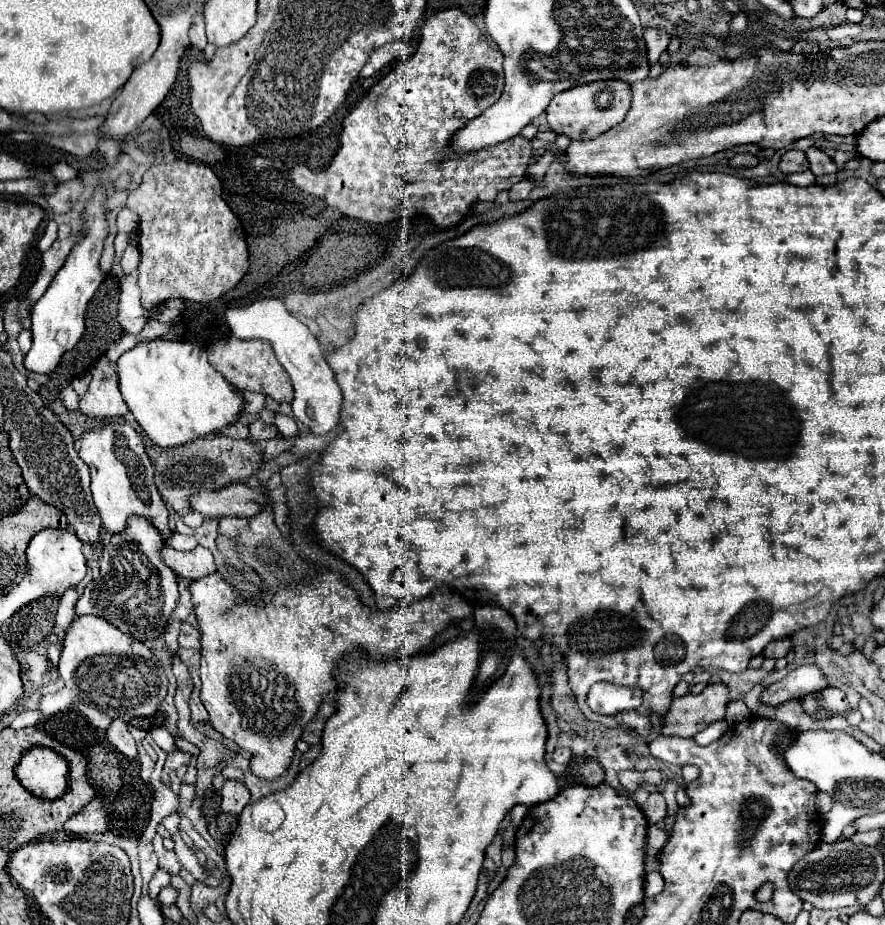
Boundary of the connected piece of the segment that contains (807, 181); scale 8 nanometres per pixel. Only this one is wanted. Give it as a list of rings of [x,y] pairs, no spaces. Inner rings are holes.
[[[806,170],[806,172],[800,172],[800,174],[790,174],[790,176],[786,176],[786,180],[790,184],[796,184],[796,186],[810,186],[810,184],[814,184],[816,178],[810,170]]]

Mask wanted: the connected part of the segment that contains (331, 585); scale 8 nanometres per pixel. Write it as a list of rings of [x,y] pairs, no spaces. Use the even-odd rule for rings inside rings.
[[[218,572],[202,576],[190,584],[190,596],[200,620],[202,634],[202,660],[200,700],[210,714],[212,726],[228,740],[236,742],[250,754],[250,770],[258,778],[276,780],[292,764],[296,742],[300,740],[306,724],[316,716],[322,696],[340,686],[336,678],[338,662],[354,650],[360,650],[368,662],[386,662],[404,656],[416,656],[429,649],[432,640],[444,632],[456,618],[468,618],[472,608],[452,590],[436,590],[434,594],[416,600],[404,610],[368,610],[358,602],[358,594],[340,582],[338,574],[320,574],[314,582],[300,588],[282,588],[278,592],[264,592],[260,600],[242,602],[236,590],[220,578]],[[234,664],[266,664],[250,672],[234,672]]]

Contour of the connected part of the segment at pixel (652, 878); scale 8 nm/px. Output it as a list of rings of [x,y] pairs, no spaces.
[[[658,871],[647,873],[645,876],[644,892],[646,897],[655,896],[663,891],[664,879]]]

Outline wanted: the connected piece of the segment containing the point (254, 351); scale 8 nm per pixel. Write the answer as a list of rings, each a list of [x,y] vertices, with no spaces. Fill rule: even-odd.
[[[224,338],[212,343],[208,347],[208,362],[216,372],[224,376],[226,382],[236,386],[238,390],[252,390],[266,394],[274,398],[276,402],[292,402],[294,398],[294,388],[288,384],[288,374],[278,362],[272,344],[264,340],[238,340],[238,338]]]

